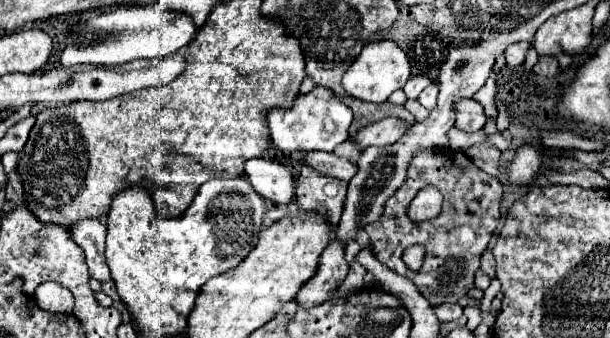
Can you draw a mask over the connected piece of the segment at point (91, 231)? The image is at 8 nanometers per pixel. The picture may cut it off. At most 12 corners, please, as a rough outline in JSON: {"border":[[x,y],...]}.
{"border":[[81,220],[69,232],[85,250],[91,278],[109,282],[105,222]]}

